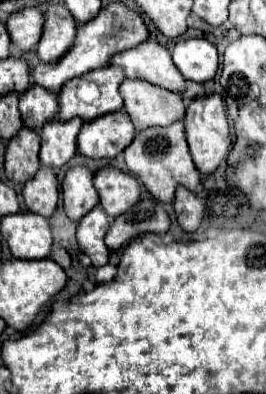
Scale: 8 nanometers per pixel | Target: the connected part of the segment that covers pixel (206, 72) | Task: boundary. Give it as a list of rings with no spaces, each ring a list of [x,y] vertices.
[[[186,39],[176,43],[172,59],[178,71],[184,75],[184,79],[196,83],[210,81],[220,67],[218,51],[206,39]]]

